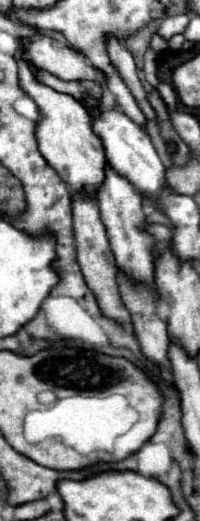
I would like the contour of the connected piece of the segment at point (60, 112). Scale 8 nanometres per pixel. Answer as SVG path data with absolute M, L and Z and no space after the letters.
M17 57L19 65L19 81L25 93L39 105L41 109L41 121L37 123L37 141L39 141L39 151L47 159L47 163L59 173L63 183L69 187L69 191L75 195L85 187L89 195L97 195L97 187L101 187L101 179L105 179L105 147L101 139L93 131L93 121L87 113L87 109L75 101L71 95L57 93L55 89L39 83L33 73L27 67L27 61Z

